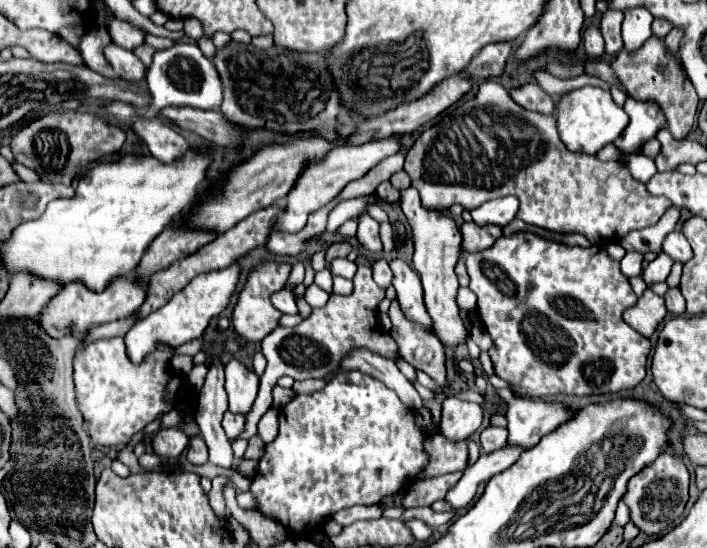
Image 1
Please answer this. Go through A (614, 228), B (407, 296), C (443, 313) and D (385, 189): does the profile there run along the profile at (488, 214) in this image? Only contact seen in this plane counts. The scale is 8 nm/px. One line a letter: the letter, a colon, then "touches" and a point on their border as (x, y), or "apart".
A: touches (498, 197)
B: apart
C: apart
D: apart

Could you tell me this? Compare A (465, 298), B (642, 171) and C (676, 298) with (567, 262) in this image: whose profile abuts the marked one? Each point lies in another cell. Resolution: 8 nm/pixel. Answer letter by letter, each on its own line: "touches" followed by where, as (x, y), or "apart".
A: touches (475, 295)
B: apart
C: apart

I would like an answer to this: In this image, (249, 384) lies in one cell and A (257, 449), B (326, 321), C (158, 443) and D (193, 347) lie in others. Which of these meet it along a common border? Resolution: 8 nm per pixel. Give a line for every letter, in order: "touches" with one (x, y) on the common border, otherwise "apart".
A: apart
B: touches (255, 396)
C: apart
D: apart

